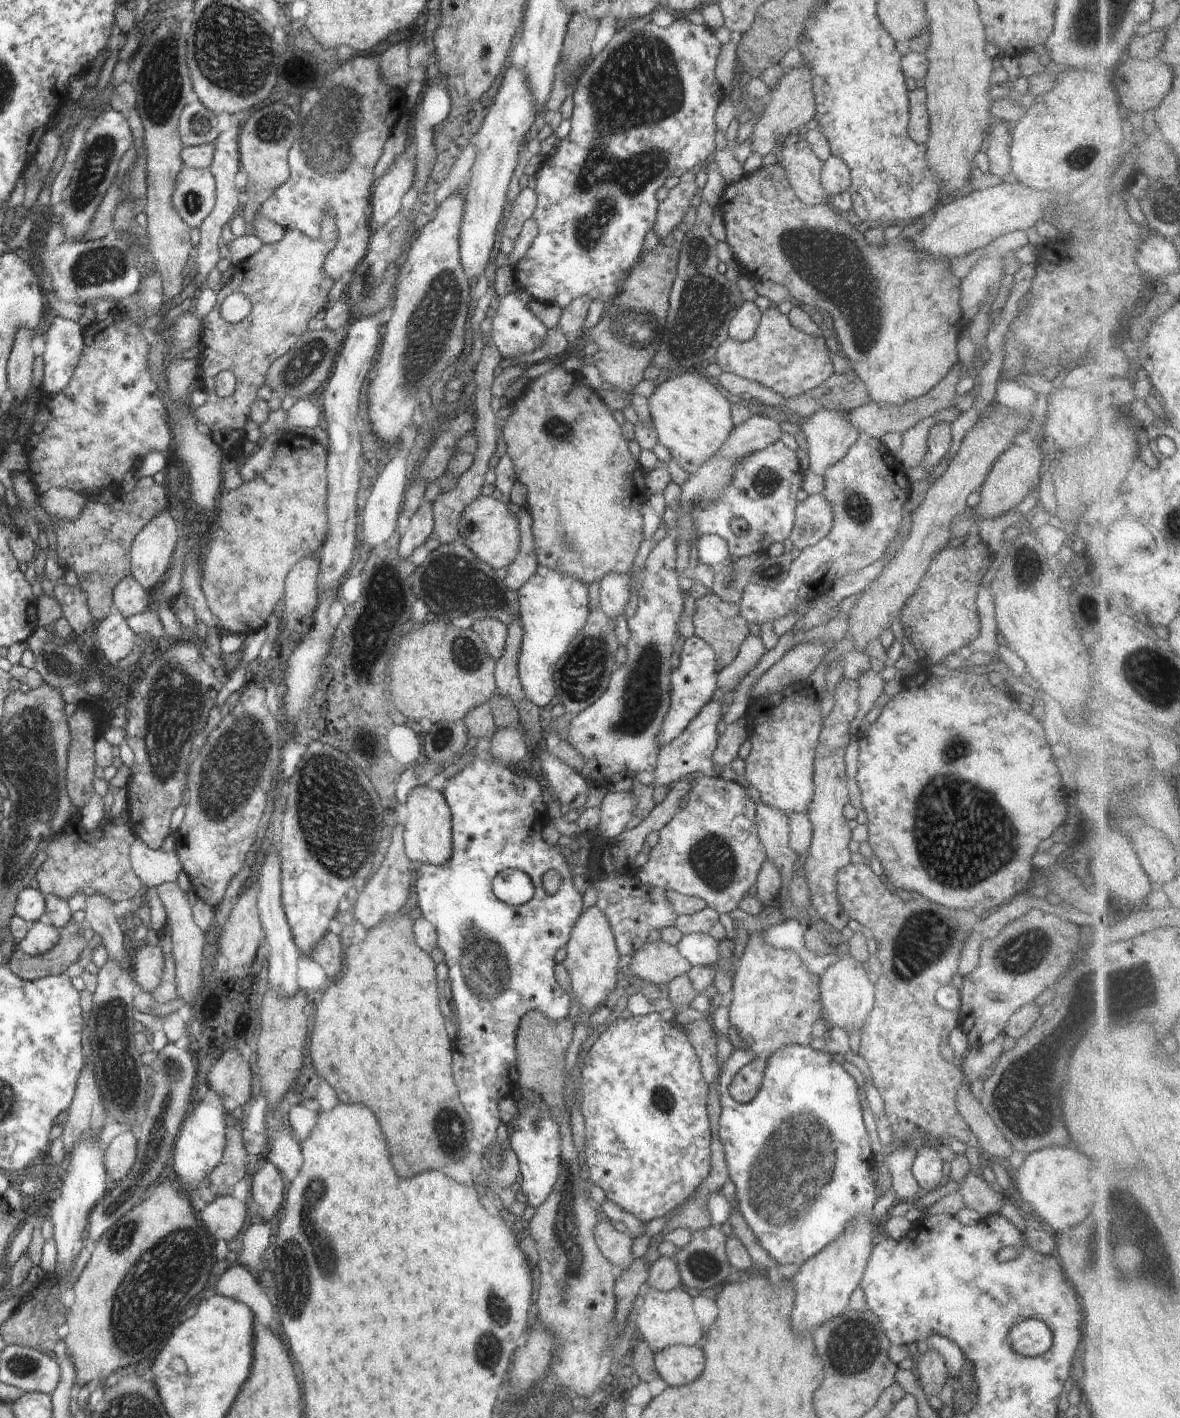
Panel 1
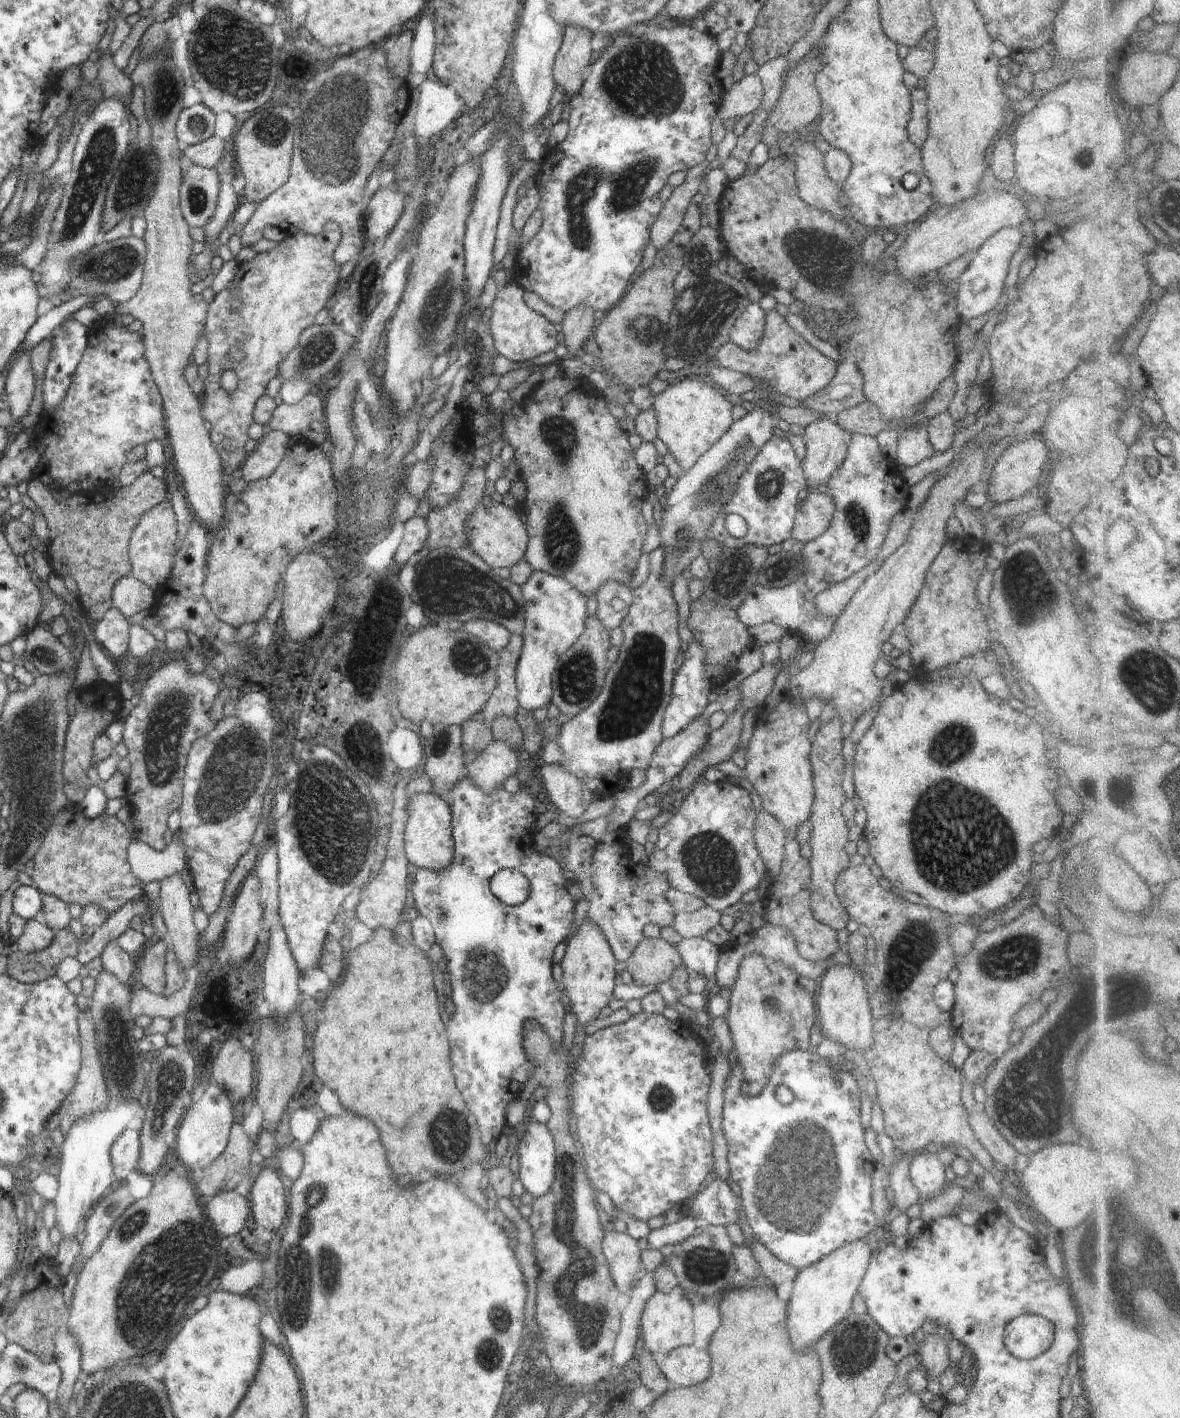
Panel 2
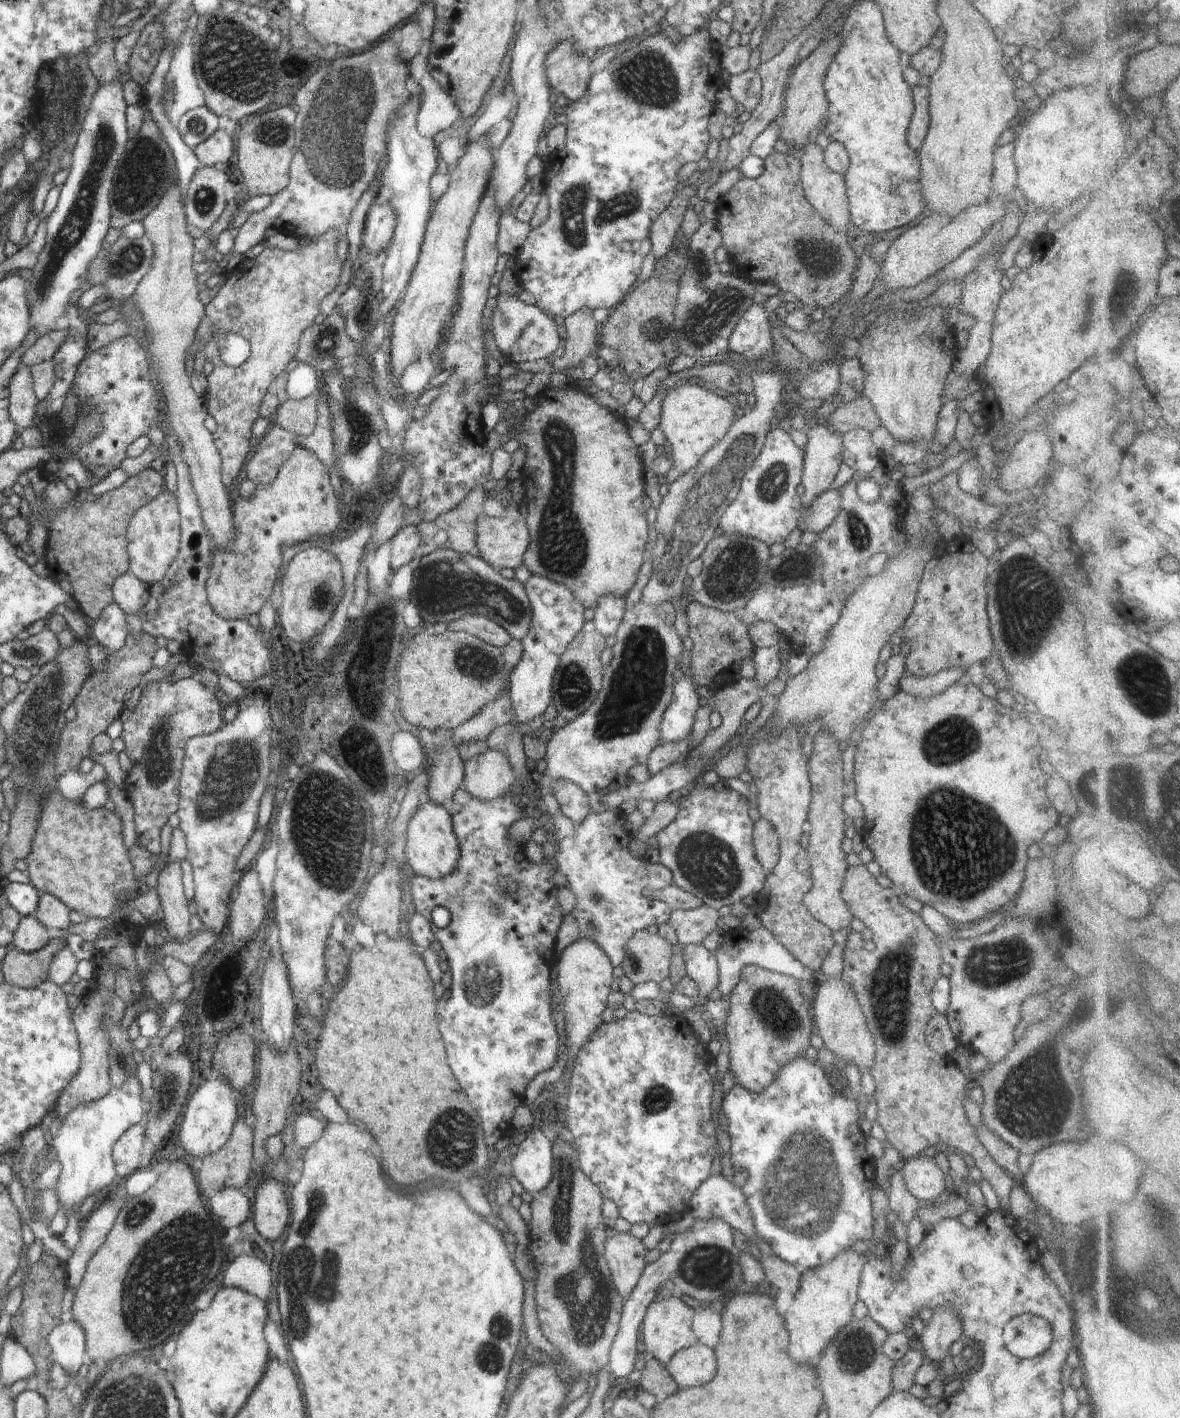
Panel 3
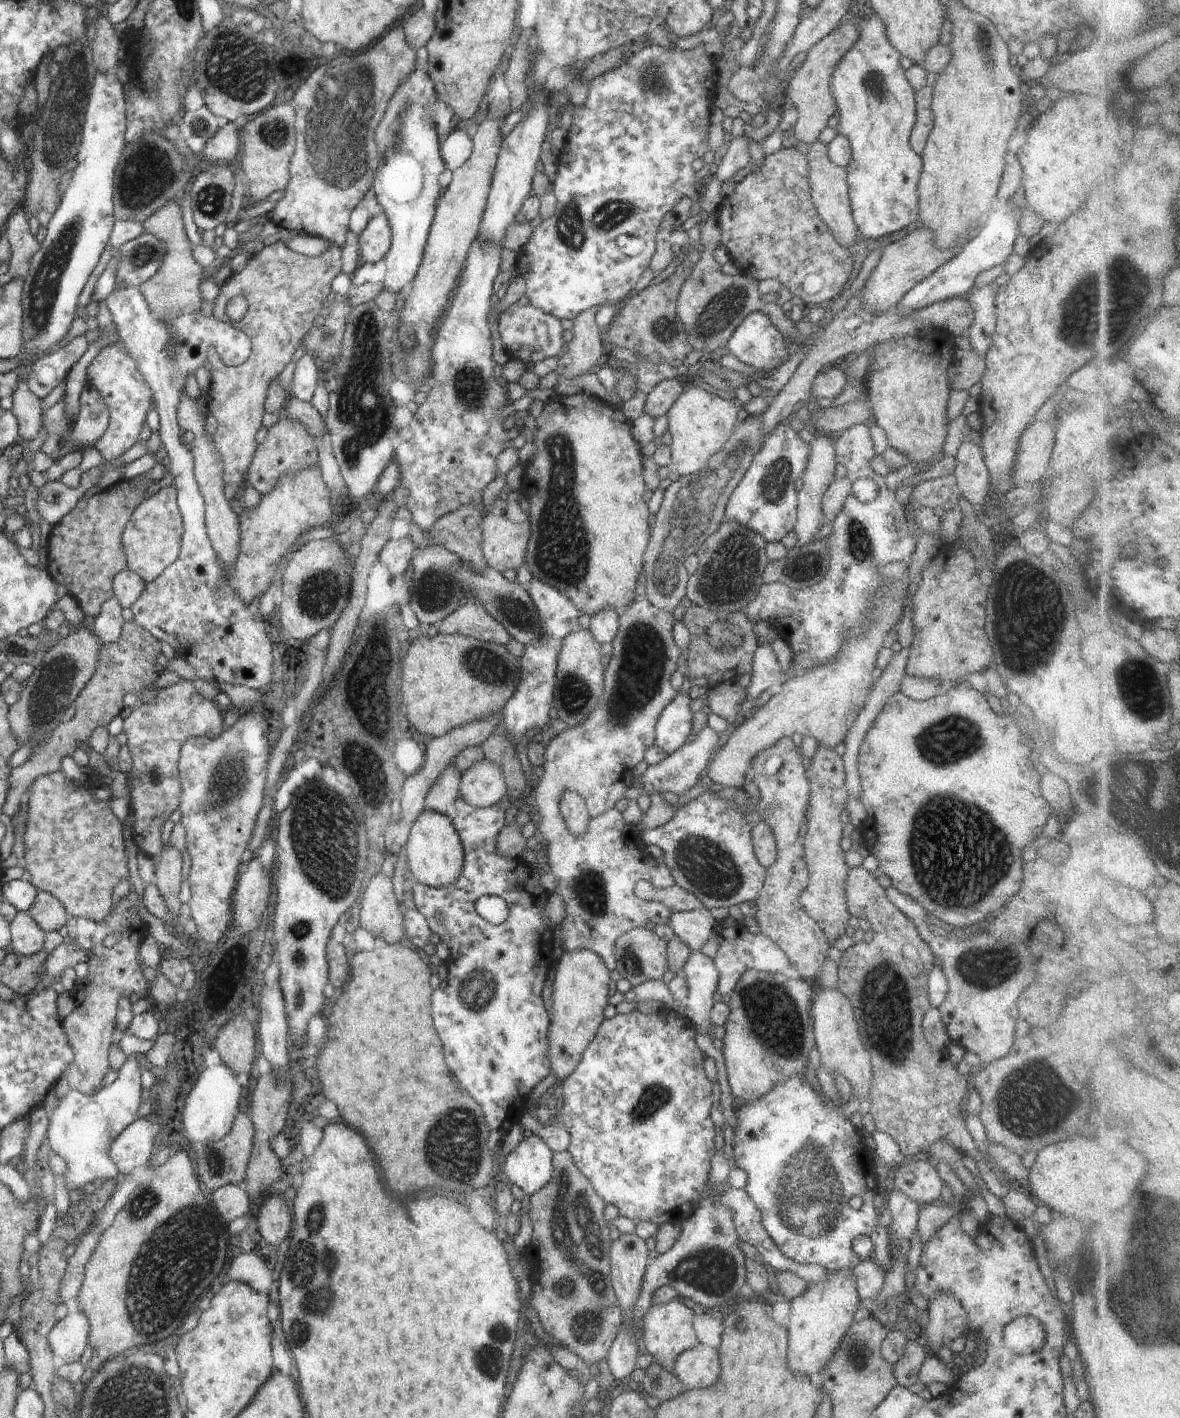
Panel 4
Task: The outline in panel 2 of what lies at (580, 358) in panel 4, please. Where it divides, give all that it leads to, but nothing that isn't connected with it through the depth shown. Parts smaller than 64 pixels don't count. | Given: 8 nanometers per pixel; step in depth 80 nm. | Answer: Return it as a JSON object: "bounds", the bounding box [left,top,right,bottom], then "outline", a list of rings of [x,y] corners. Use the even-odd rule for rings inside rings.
{"bounds":[560,304,594,357],"outline":[[[581,304],[565,312],[561,322],[560,333],[568,352],[568,357],[582,354],[582,347],[587,340],[593,339],[594,310],[591,306]]]}

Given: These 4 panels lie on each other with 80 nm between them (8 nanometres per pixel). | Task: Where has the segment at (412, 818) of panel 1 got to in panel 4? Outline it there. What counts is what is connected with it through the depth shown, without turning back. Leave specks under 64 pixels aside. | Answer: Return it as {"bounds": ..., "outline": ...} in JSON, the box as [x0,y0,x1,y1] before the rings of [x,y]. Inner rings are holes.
{"bounds":[403,809,464,888],"outline":[[[432,809],[422,810],[415,818],[403,848],[407,858],[405,867],[410,871],[409,875],[434,888],[456,880],[464,864],[463,846],[451,819]]]}

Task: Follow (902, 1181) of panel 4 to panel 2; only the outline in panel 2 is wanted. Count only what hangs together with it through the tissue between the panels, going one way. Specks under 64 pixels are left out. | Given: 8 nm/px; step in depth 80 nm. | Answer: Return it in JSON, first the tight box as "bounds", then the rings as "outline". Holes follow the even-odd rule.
{"bounds":[910,1150,948,1201],"outline":[[[922,1150],[912,1155],[910,1161],[910,1178],[918,1189],[921,1201],[935,1197],[948,1186],[945,1166],[934,1153]]]}

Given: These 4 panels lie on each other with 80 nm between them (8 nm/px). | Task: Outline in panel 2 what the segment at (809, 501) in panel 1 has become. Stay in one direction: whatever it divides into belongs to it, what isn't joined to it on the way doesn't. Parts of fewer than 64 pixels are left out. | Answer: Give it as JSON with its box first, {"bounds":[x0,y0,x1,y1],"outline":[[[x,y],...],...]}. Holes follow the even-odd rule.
{"bounds":[792,492,836,543],"outline":[[[809,492],[796,511],[792,536],[797,542],[805,543],[818,538],[828,530],[835,510],[836,505],[830,494]]]}

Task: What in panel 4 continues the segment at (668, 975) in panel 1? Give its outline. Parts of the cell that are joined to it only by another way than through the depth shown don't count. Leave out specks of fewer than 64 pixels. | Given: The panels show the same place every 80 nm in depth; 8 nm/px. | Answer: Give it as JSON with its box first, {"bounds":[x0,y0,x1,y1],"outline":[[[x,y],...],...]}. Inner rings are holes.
{"bounds":[615,927,669,988],"outline":[[[646,927],[624,933],[616,941],[615,957],[615,970],[632,988],[646,981],[662,980],[669,969],[667,942]]]}

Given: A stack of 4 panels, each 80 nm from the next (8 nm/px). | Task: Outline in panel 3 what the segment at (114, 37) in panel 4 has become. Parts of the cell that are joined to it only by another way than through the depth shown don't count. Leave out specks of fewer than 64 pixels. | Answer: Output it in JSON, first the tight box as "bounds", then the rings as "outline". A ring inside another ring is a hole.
{"bounds":[89,37,121,85],"outline":[[[109,37],[105,38],[89,53],[90,70],[100,85],[109,85],[120,80],[121,73],[114,59],[115,41]]]}

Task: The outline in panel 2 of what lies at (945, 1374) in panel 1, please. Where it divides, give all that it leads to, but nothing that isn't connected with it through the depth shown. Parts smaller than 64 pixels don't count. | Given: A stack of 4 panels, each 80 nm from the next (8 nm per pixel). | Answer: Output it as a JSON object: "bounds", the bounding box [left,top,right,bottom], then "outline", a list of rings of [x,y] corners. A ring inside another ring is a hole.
{"bounds":[918,1326,954,1395],"outline":[[[937,1326],[937,1331],[925,1338],[918,1351],[920,1366],[926,1371],[929,1382],[926,1385],[928,1392],[940,1395],[940,1383],[938,1378],[944,1374],[947,1368],[950,1368],[948,1347],[950,1339],[954,1339],[948,1329]]]}

